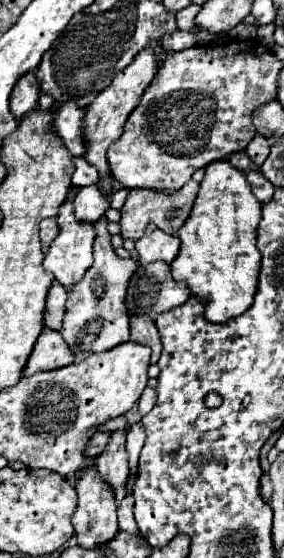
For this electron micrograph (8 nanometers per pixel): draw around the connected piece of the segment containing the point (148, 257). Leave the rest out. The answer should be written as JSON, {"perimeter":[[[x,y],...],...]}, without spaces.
{"perimeter":[[[149,223],[145,229],[145,235],[135,243],[135,249],[139,253],[141,265],[147,265],[157,259],[171,263],[179,253],[179,237],[163,233],[157,225]]]}

